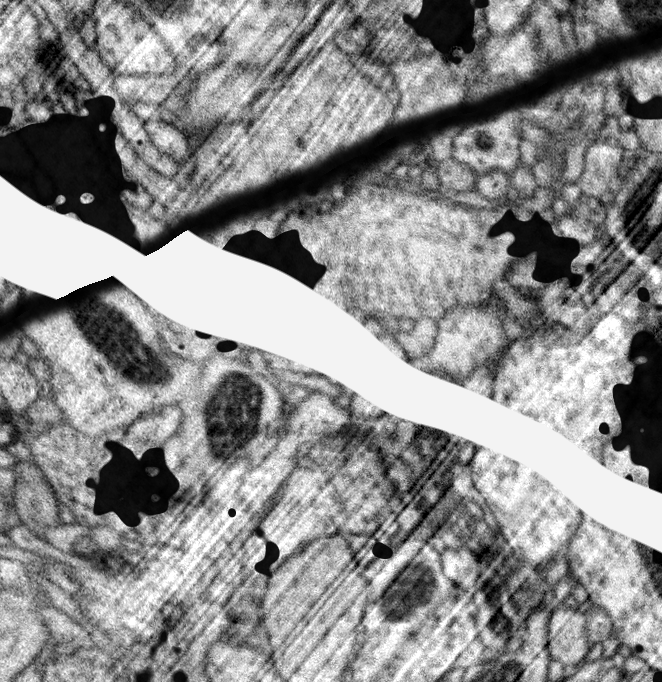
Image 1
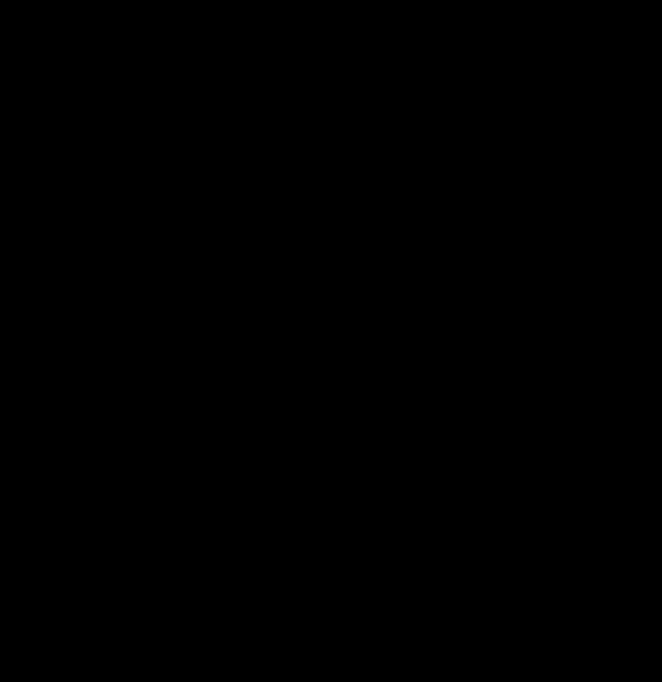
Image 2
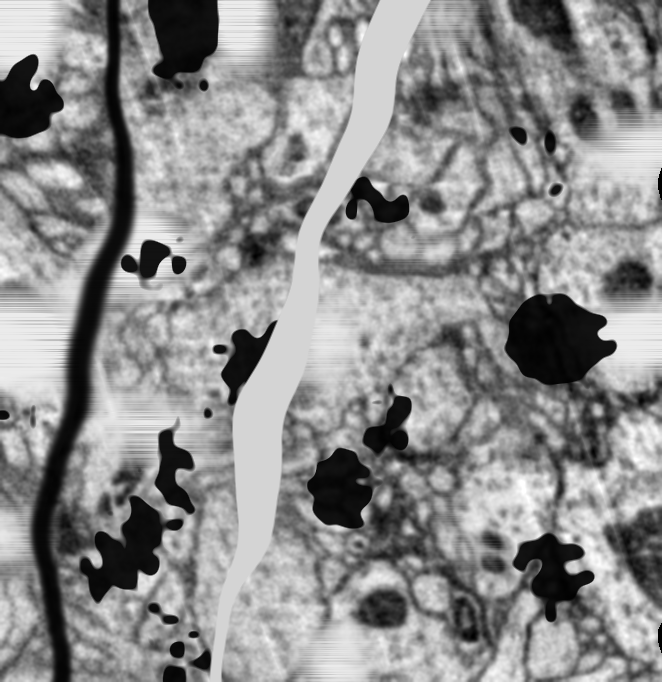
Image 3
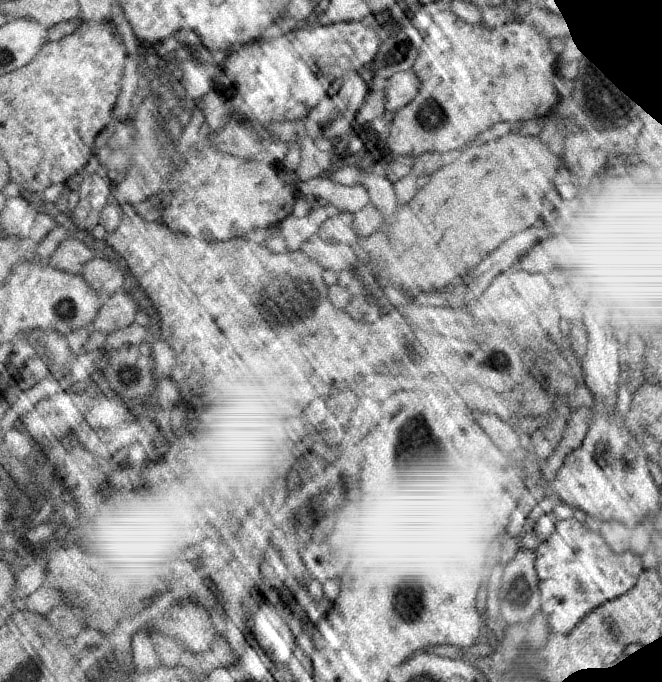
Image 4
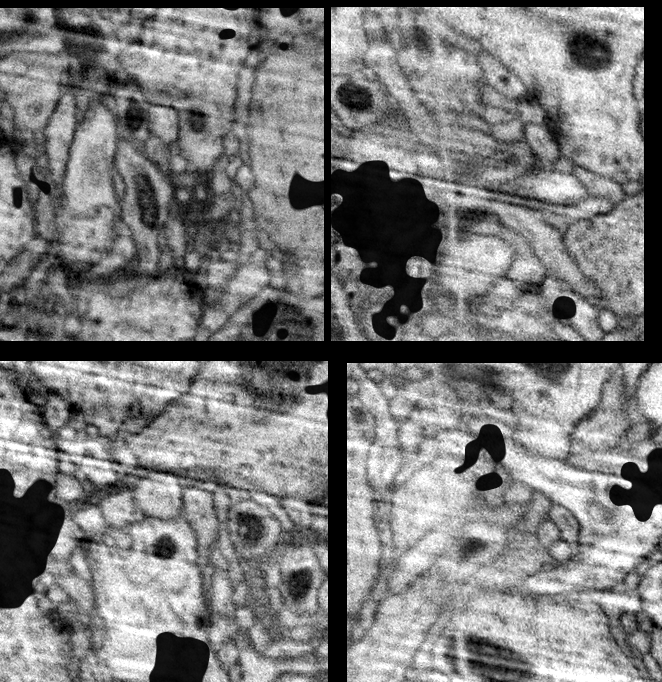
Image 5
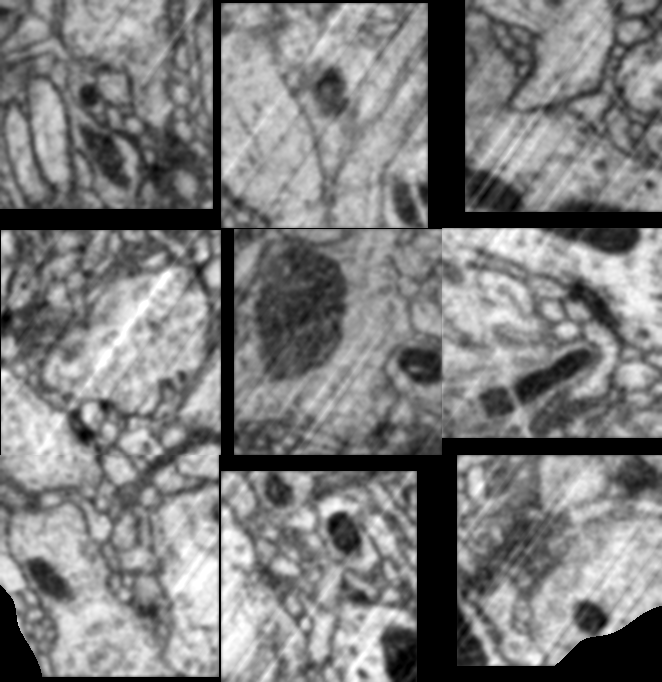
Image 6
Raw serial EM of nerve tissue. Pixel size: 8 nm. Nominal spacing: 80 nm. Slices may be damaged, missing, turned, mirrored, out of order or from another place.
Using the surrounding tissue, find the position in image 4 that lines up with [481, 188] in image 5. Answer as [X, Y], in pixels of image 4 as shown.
[240, 583]

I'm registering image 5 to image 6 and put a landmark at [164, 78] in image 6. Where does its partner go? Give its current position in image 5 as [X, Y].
[215, 122]

